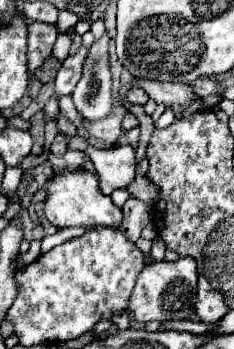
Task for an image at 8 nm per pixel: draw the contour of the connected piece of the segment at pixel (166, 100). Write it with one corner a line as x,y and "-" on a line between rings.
133,79
133,87
143,87
157,105
189,105
193,101
193,87
185,83
155,83

